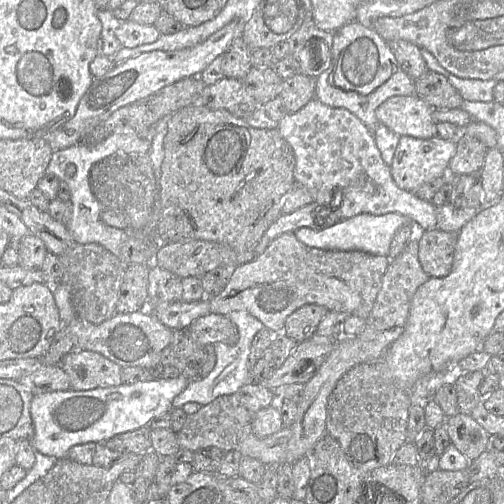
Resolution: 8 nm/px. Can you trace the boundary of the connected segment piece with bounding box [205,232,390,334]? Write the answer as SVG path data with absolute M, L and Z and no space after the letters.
M287 232L273 240L255 259L232 268L232 275L223 290L218 295L205 299L209 301L210 313L228 316L234 311L246 311L274 334L282 332L286 318L306 304L317 304L328 311L343 312L349 316L367 319L389 262L388 256L377 256L357 250L322 250L309 247L300 242L293 232Z

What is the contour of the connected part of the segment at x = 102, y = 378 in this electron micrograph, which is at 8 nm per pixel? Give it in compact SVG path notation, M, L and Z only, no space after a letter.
M73 350L60 362L68 375L70 390L93 390L123 384L122 368L103 355L88 350Z

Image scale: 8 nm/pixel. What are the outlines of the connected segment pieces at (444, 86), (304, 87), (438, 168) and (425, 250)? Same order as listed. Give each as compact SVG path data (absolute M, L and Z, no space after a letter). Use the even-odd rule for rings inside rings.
M428 71L414 83L415 95L433 109L461 108L464 102L460 93L449 80L437 72Z
M296 74L284 79L279 97L287 113L295 113L315 97L316 79L304 74Z
M400 136L390 166L392 177L399 188L414 192L420 186L447 174L449 162L455 156L456 150L456 140Z
M417 229L419 262L430 277L444 278L451 273L457 234L438 229Z

